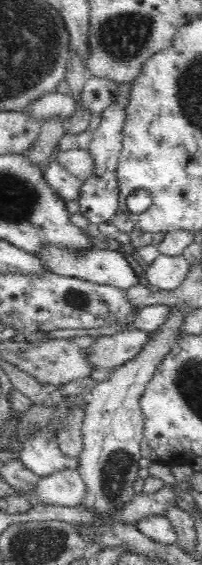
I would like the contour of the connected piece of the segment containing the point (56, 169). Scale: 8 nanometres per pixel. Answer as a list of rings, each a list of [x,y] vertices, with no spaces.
[[[51,159],[42,170],[43,181],[63,202],[77,200],[79,197],[81,179],[71,175],[57,161]]]

